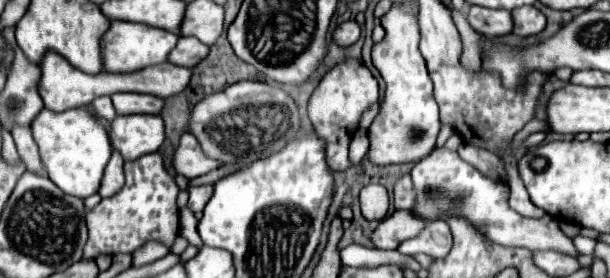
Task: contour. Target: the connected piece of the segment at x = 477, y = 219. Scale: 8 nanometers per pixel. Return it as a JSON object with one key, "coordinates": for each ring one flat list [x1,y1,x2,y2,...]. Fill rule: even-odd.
{"coordinates":[[436,148,424,160,414,164,412,168,412,182,414,182,414,206,410,208,412,214,424,218,426,222,446,220,450,216,466,218,474,228,488,240,496,244,506,244,512,248,528,248,528,250,558,250,570,256,578,256,572,238,564,236,558,228,556,218,546,214,544,218,524,218,514,212,508,204,510,186,492,180,478,172,472,164,464,162,458,152,448,148]]}

